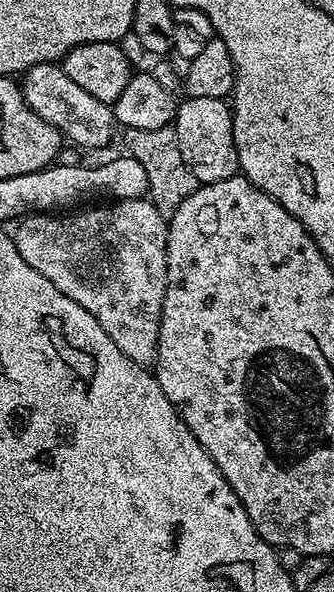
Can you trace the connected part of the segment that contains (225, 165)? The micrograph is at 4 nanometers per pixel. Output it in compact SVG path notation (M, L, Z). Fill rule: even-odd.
M184 98L174 113L174 129L179 144L179 153L189 170L195 175L198 184L219 182L236 176L238 157L234 145L233 113L230 104L224 99Z

